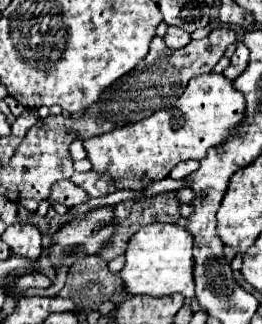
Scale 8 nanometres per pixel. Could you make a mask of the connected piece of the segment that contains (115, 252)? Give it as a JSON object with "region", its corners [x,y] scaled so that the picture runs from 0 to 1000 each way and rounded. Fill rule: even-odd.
{"region":[[[660,596],[592,602],[538,620],[462,620],[439,633],[431,682],[447,694],[447,725],[416,738],[416,756],[385,769],[378,793],[424,806],[477,781],[492,738],[538,701],[569,688],[668,688],[683,676],[683,620]]]}

